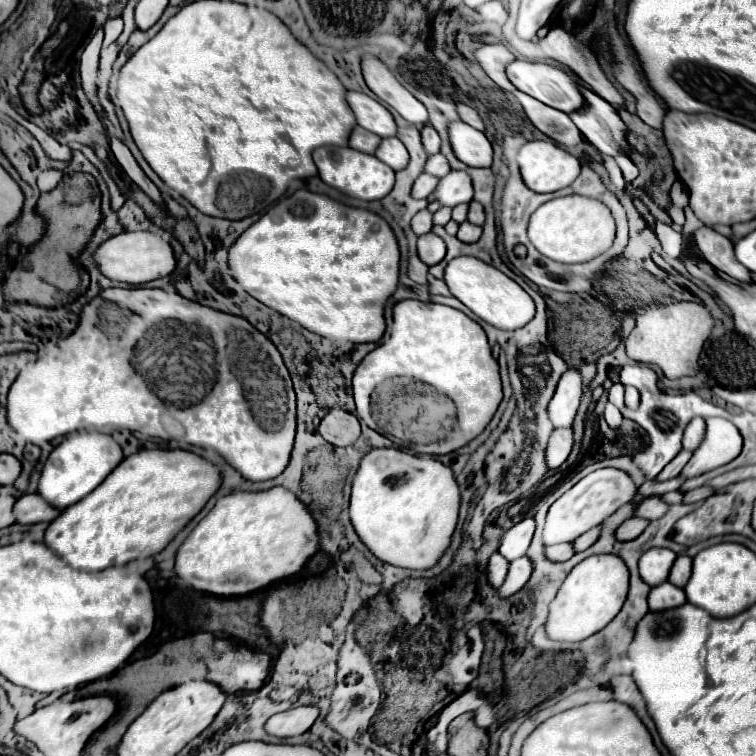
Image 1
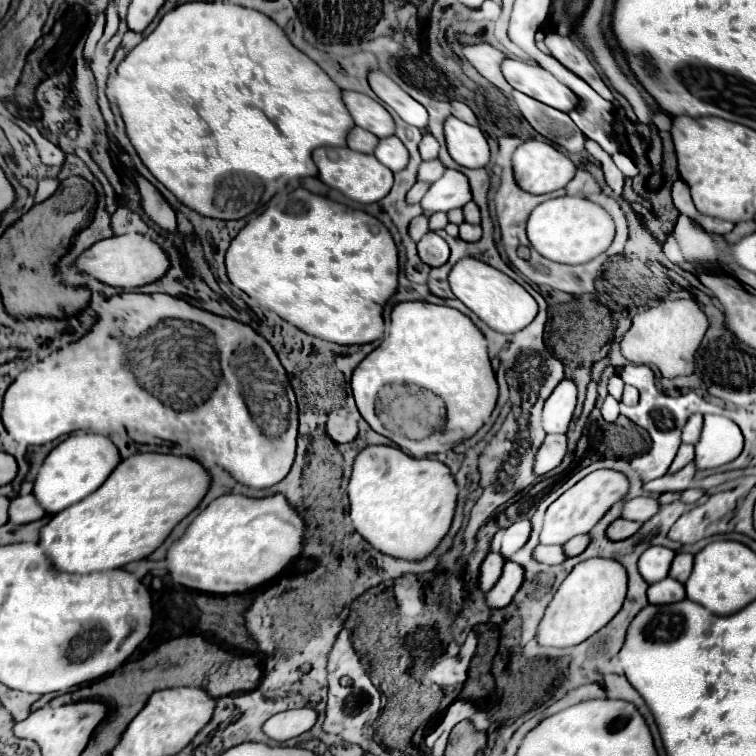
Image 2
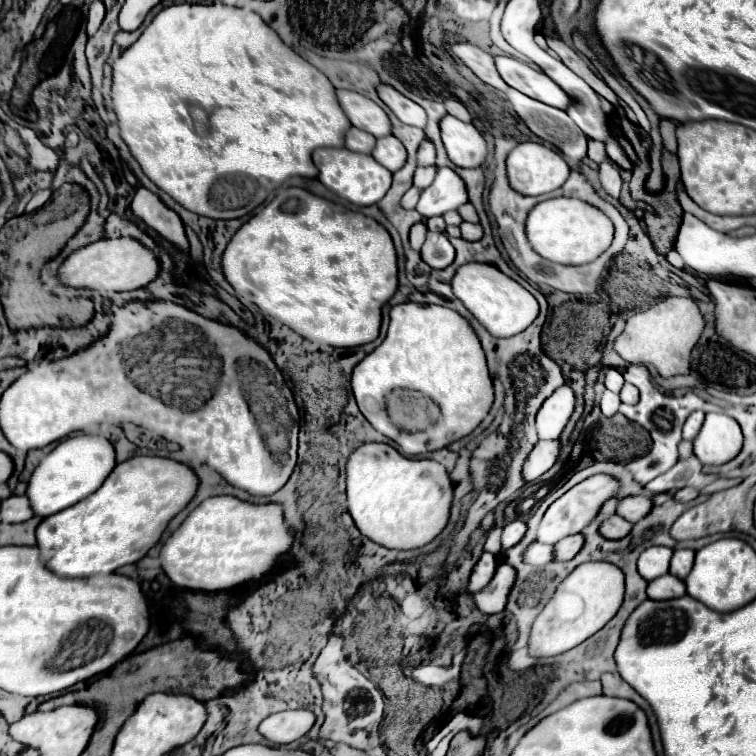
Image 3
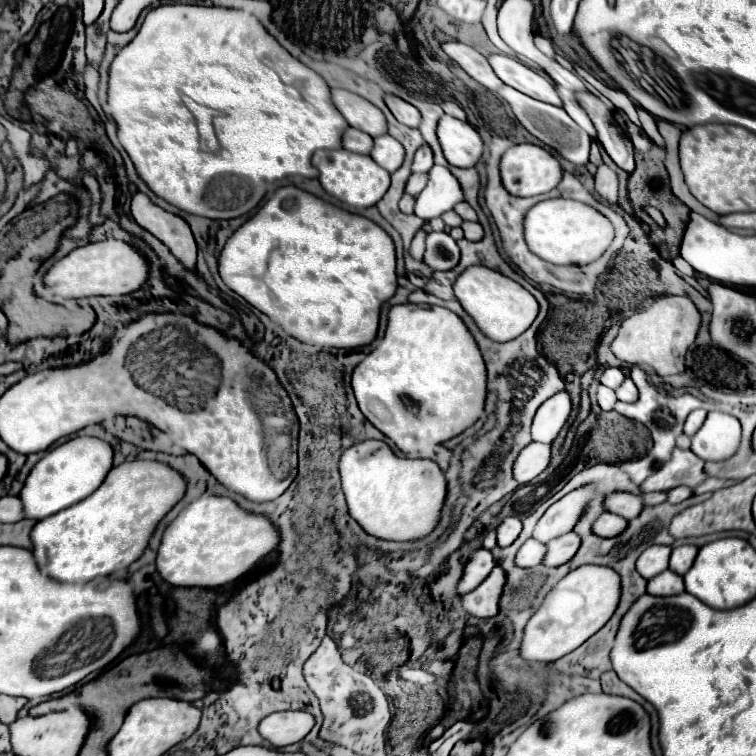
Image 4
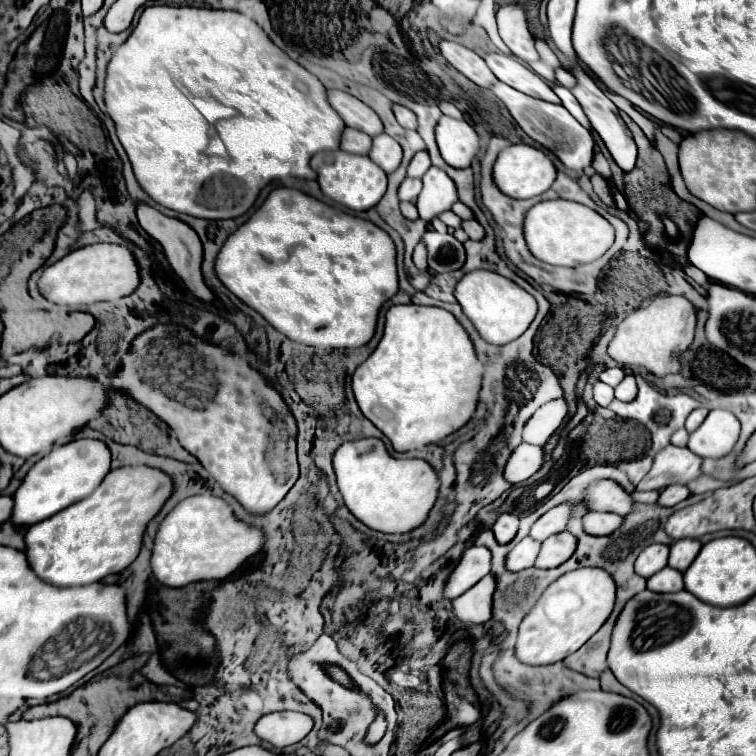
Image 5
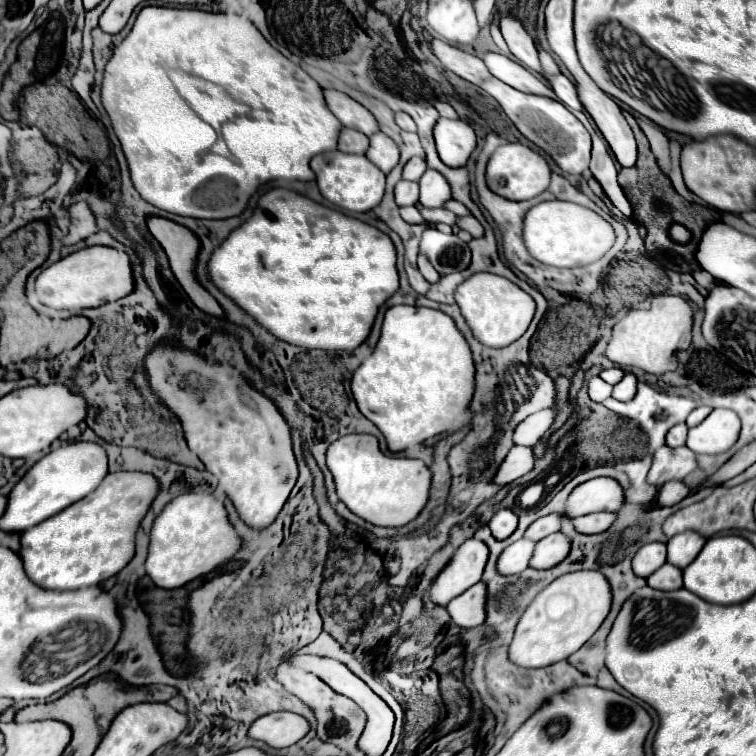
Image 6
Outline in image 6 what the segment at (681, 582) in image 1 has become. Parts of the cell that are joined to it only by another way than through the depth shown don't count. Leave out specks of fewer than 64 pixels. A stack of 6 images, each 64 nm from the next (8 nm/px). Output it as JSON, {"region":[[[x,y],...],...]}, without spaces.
{"region":[[[696,530],[678,532],[666,544],[668,546],[668,562],[684,570],[700,554],[704,544],[706,544],[706,538]]]}

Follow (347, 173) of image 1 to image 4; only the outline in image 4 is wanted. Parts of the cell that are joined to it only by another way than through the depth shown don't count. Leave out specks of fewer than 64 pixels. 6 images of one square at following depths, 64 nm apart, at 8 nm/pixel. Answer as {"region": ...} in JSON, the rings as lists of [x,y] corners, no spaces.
{"region":[[[344,148],[340,150],[318,150],[312,158],[312,166],[320,172],[320,184],[322,188],[338,198],[340,202],[354,206],[354,208],[370,208],[374,206],[388,190],[390,186],[390,174],[380,168],[370,156],[352,154]]]}

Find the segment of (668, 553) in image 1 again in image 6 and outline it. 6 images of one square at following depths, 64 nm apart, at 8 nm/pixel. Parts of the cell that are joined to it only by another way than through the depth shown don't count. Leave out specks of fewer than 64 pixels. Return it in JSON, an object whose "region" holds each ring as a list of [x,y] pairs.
{"region":[[[652,542],[642,546],[634,558],[632,558],[632,570],[636,576],[648,578],[652,572],[656,572],[666,562],[666,544]]]}

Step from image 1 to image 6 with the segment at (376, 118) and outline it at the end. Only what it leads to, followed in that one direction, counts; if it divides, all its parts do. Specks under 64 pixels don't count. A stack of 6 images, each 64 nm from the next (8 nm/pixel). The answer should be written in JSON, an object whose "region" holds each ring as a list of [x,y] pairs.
{"region":[[[324,90],[324,100],[328,110],[342,122],[342,126],[360,130],[366,136],[372,136],[378,130],[374,116],[364,106],[354,102],[350,96],[338,90]]]}

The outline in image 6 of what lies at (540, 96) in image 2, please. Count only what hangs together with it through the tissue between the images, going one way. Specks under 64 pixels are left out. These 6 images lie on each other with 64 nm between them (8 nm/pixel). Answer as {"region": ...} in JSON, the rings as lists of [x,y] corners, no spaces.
{"region":[[[486,52],[482,56],[488,72],[492,76],[496,76],[498,80],[502,80],[504,84],[528,92],[528,94],[542,94],[542,96],[550,96],[554,98],[554,92],[550,86],[546,86],[536,74],[528,72],[526,68],[522,68],[518,62],[502,56],[502,54],[494,54],[494,52]]]}

